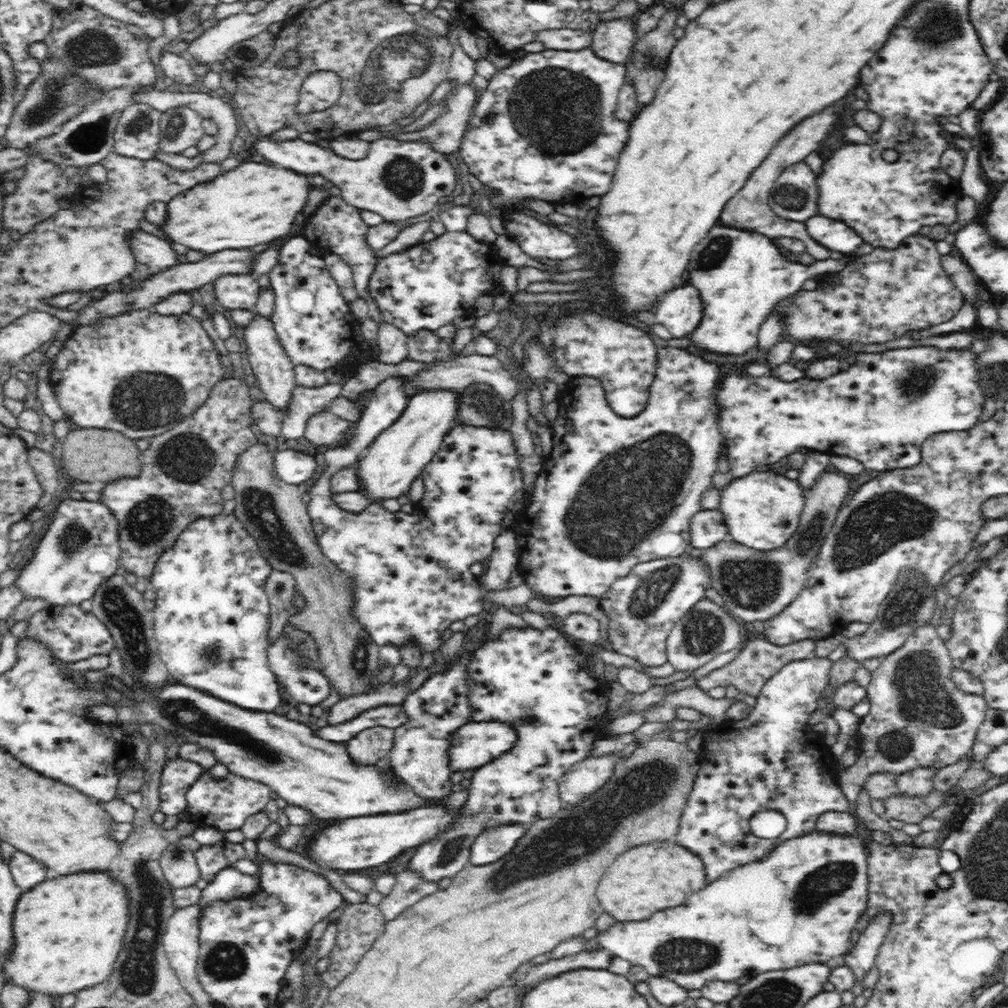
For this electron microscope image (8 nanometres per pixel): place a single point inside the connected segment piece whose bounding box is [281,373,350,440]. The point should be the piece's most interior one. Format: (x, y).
(306, 401)

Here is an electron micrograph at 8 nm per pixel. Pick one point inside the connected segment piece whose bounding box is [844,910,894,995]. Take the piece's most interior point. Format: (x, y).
(860, 958)

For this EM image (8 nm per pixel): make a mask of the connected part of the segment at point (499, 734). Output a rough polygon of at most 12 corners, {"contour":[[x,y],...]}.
{"contour":[[470,722],[454,734],[452,772],[478,769],[512,751],[506,722]]}

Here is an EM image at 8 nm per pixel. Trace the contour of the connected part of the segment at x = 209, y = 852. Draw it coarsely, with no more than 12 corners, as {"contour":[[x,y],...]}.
{"contour":[[225,838],[193,853],[208,882],[223,868],[247,858],[242,843]]}

